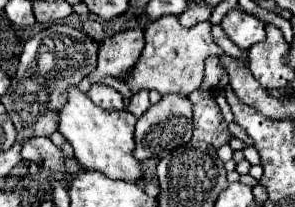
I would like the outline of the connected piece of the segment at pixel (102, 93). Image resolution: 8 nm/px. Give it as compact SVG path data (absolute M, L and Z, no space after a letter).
M95 83L89 89L89 99L95 101L95 105L99 105L105 111L121 111L121 109L125 109L121 93L115 91L113 87L107 87L107 85L101 85L101 83Z

